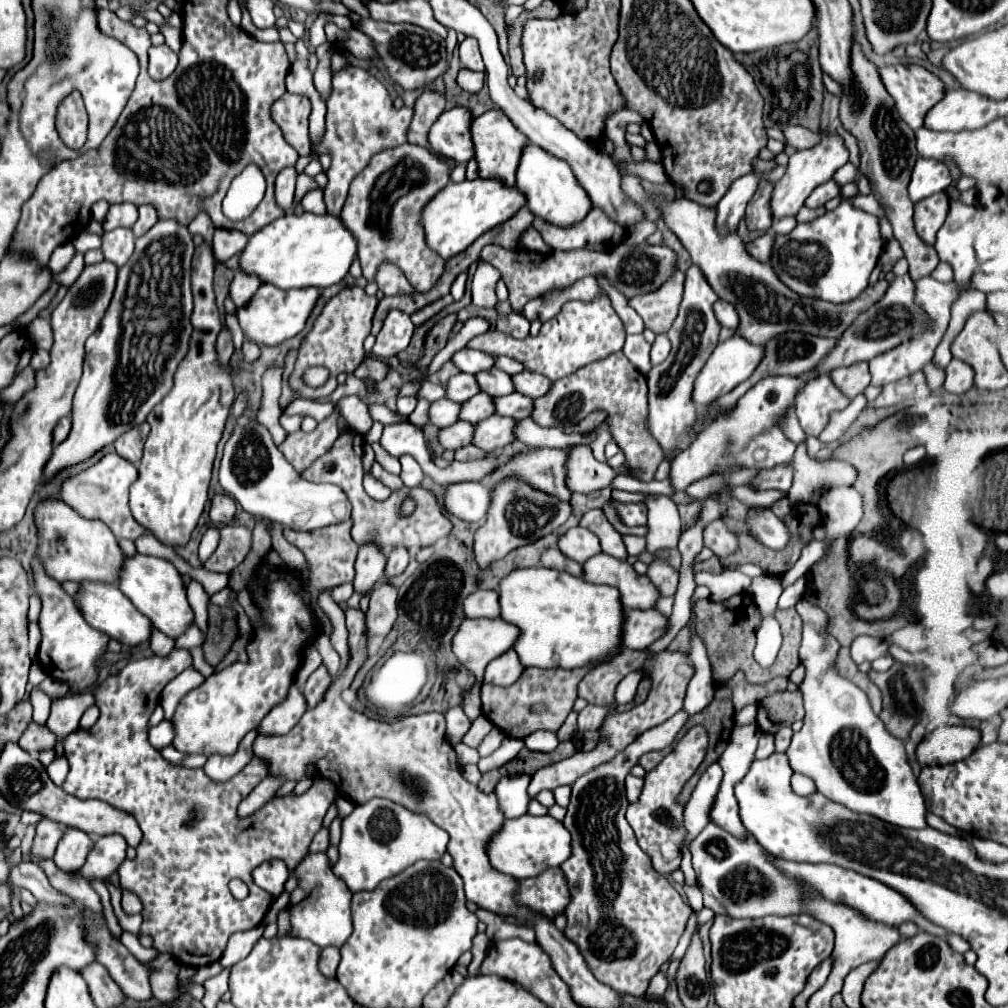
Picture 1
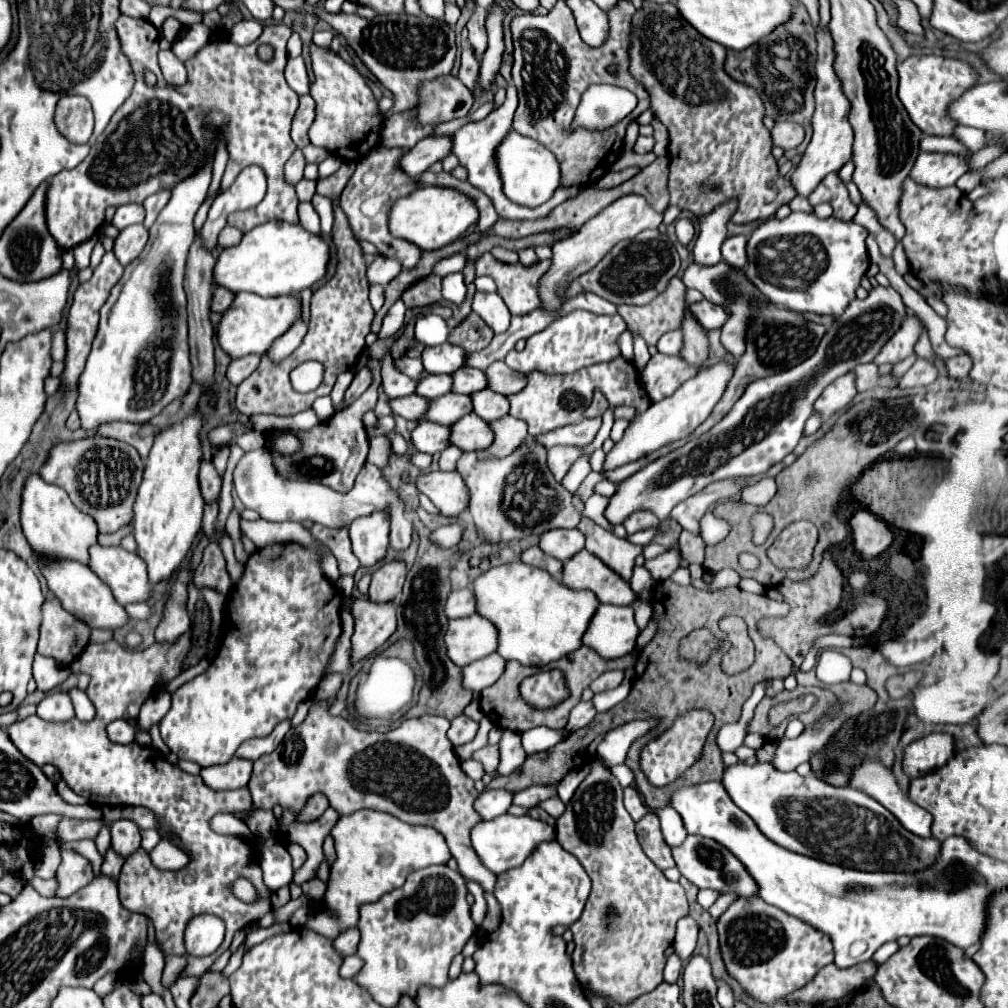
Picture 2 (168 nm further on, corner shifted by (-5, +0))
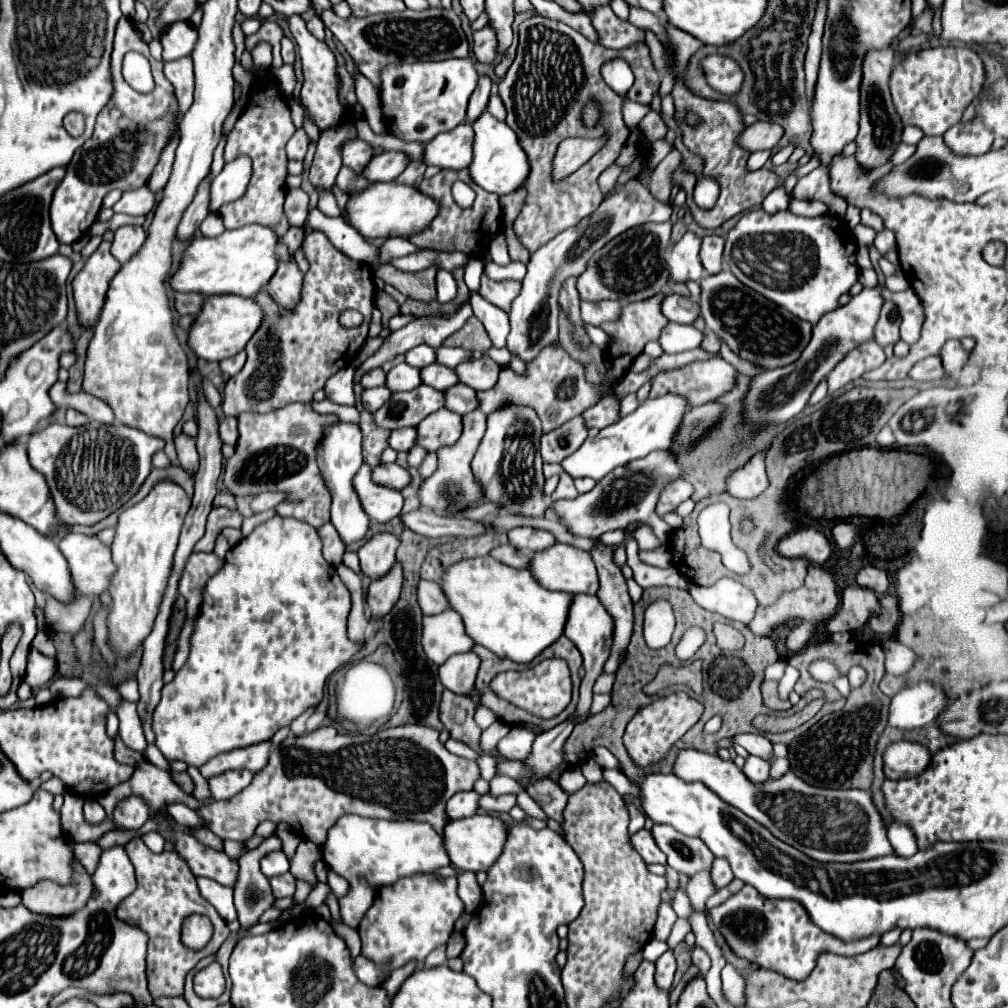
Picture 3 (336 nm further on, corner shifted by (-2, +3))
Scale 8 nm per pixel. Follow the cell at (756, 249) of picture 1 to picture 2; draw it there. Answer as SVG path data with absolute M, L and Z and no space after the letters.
M732 235L724 239L722 251L722 261L728 263L730 267L742 269L746 263L746 237L744 235Z

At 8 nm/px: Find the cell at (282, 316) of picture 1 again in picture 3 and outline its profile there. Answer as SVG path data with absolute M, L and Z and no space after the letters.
M209 296L201 308L201 314L197 316L195 324L189 330L189 346L195 352L197 358L203 360L225 360L235 356L237 352L245 350L247 342L251 340L253 332L259 330L261 320L265 318L265 312L257 304L255 298L245 296Z

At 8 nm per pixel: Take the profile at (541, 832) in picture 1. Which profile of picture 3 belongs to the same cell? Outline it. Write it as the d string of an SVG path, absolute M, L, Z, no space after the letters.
M477 814L471 818L451 820L445 826L443 844L445 844L445 850L447 850L455 868L467 870L467 872L479 872L479 870L487 872L501 856L505 842L507 842L507 836L509 836L507 824L501 818L495 818L489 814Z

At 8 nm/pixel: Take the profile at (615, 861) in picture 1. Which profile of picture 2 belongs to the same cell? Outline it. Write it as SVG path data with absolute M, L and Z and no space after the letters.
M598 759L592 763L590 775L576 789L574 797L566 805L566 811L556 821L556 841L582 863L592 879L592 893L584 913L570 927L576 943L572 955L576 979L586 993L606 997L618 1005L628 1005L632 999L646 995L662 983L666 963L664 951L674 941L676 921L688 915L686 893L680 883L668 881L662 871L650 859L646 859L634 833L634 821L622 805L622 787L616 777L610 775L608 767L604 767Z

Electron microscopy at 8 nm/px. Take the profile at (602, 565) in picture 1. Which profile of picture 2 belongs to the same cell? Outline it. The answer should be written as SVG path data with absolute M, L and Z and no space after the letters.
M578 551L572 559L564 561L560 581L568 585L568 589L594 591L600 603L630 605L636 599L630 583L622 581L612 569L608 569L598 557L590 555L588 551Z

